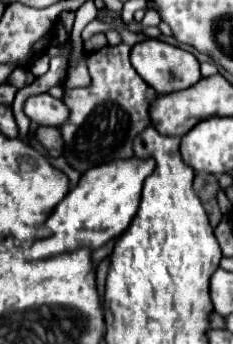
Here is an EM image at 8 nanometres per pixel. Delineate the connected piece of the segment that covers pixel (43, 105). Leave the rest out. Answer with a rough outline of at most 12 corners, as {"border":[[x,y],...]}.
{"border":[[49,94],[29,96],[23,112],[41,126],[59,126],[67,106]]}

